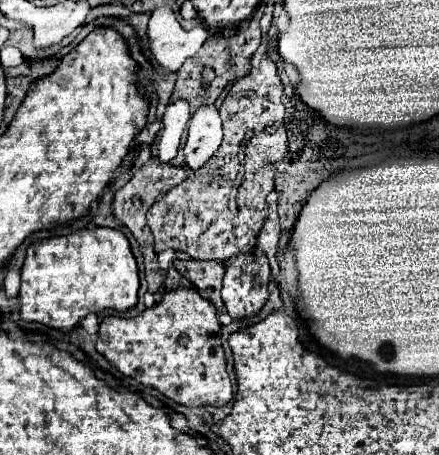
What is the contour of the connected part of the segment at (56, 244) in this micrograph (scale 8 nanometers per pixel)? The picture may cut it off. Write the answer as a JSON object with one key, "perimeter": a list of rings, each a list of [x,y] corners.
{"perimeter":[[[95,226],[95,228],[81,228],[67,236],[53,236],[45,240],[35,240],[27,248],[25,264],[21,268],[21,290],[19,290],[19,314],[27,322],[41,322],[51,328],[71,330],[75,328],[89,312],[103,312],[103,310],[119,310],[125,312],[137,304],[139,292],[139,274],[137,262],[133,258],[129,240],[121,230]]]}

